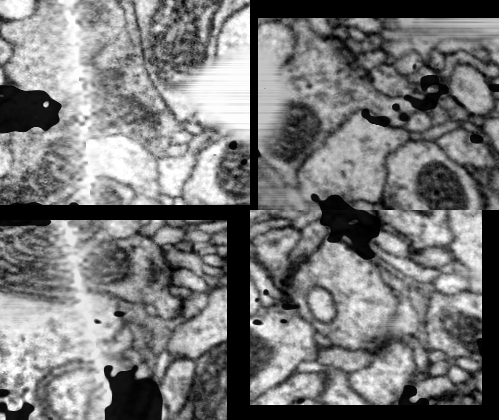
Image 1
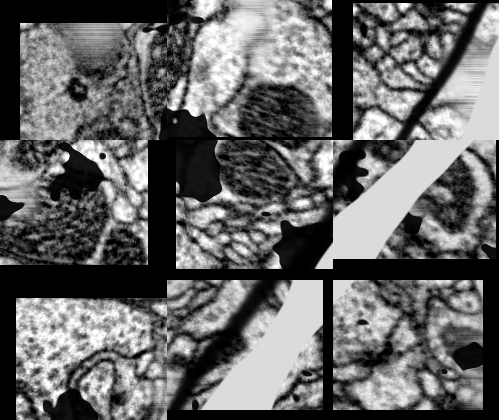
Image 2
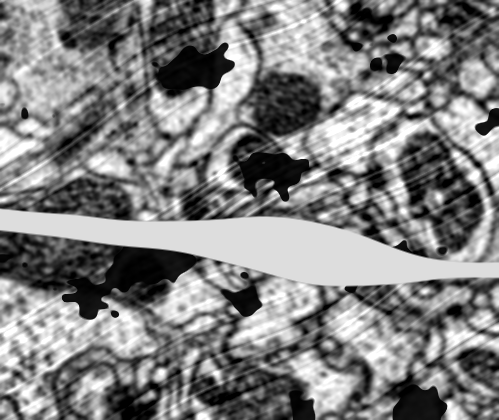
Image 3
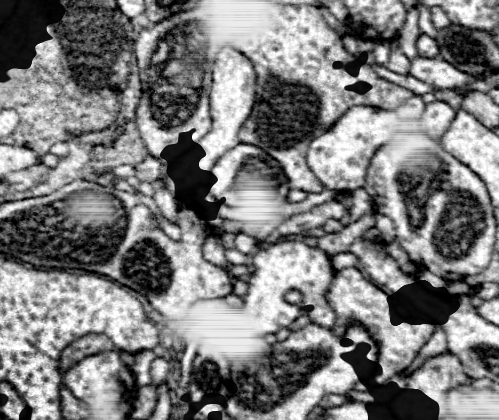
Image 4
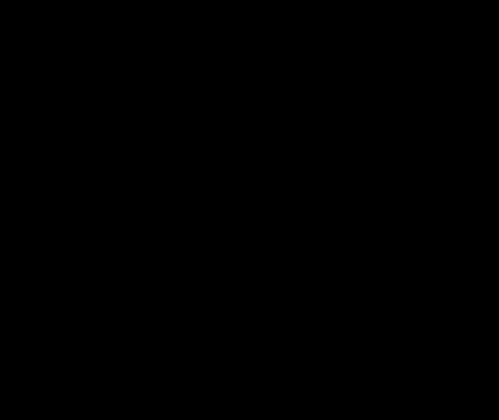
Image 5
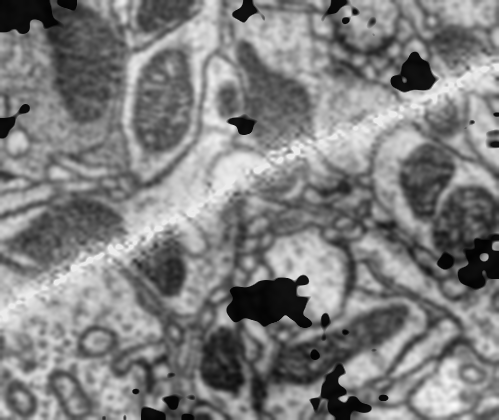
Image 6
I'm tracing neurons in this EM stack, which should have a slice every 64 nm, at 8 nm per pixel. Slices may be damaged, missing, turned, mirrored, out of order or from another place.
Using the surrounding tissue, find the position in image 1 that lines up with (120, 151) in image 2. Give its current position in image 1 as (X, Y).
(151, 156)

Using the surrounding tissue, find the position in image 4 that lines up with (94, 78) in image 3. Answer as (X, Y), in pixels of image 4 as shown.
(93, 107)

